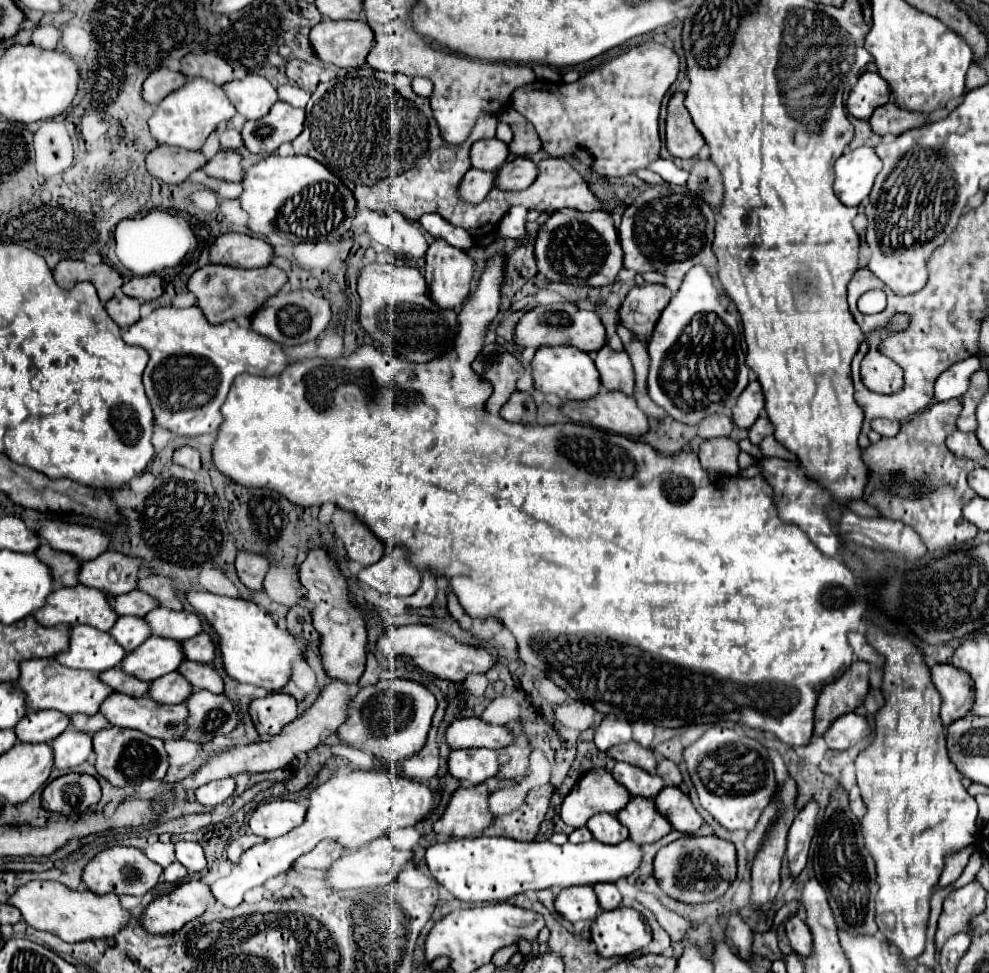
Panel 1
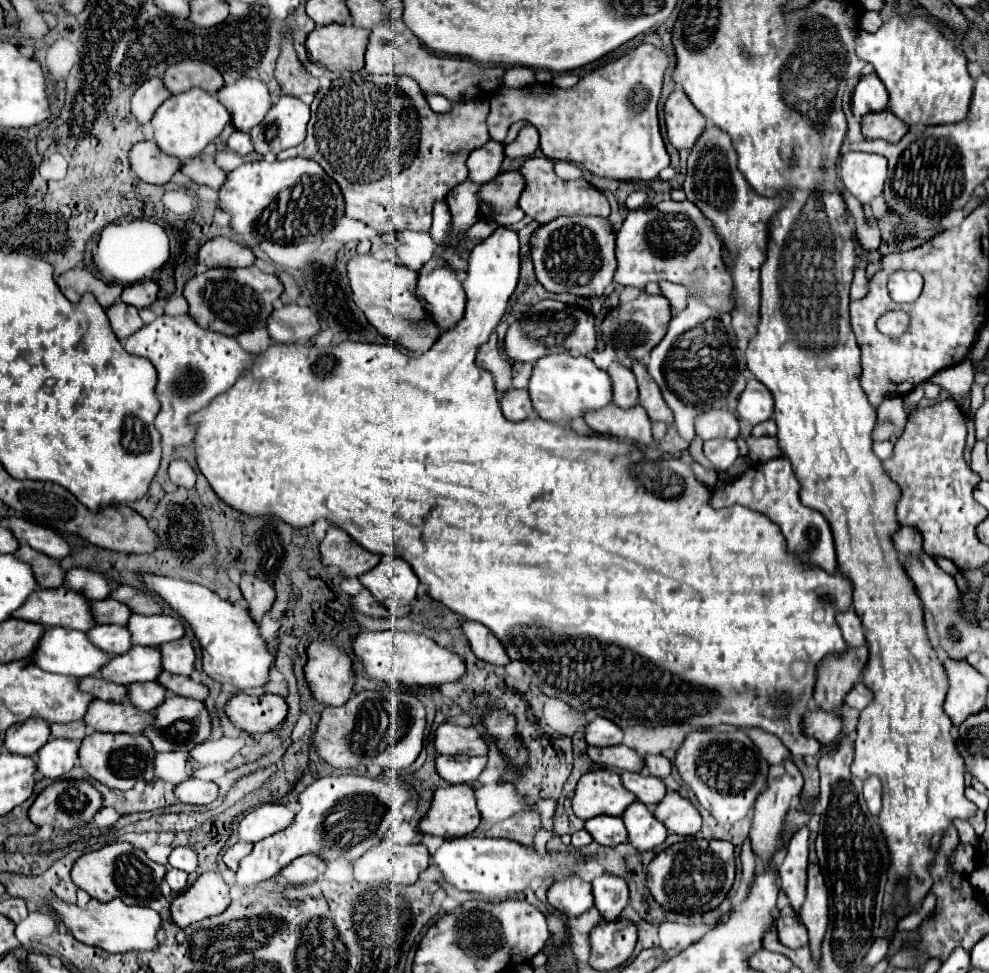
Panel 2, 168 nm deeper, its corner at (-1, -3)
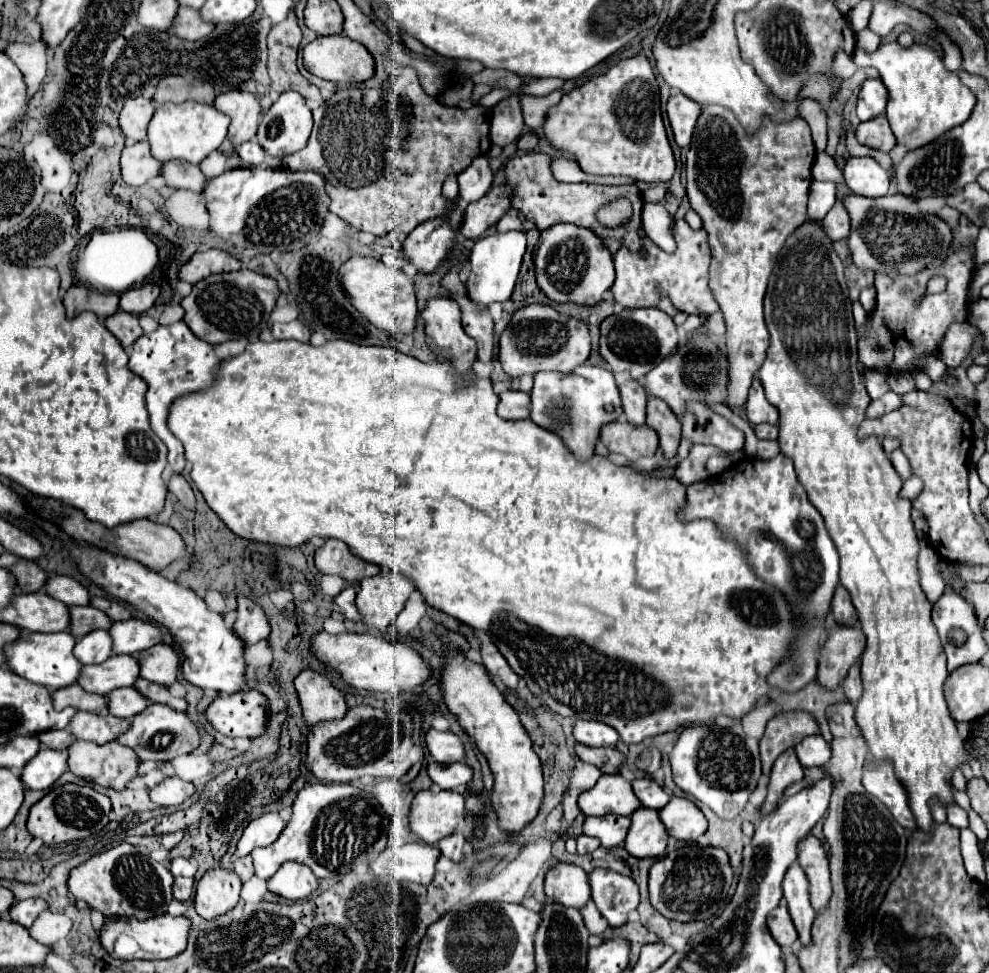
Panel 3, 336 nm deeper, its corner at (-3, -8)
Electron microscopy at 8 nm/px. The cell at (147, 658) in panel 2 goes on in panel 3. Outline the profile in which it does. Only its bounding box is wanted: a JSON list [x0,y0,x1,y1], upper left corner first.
[77,655,137,695]

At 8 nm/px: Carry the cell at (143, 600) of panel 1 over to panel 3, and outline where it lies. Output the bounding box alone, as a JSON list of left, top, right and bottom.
[69,607,111,639]

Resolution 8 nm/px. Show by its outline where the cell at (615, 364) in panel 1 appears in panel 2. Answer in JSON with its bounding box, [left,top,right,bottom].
[607,362,637,408]

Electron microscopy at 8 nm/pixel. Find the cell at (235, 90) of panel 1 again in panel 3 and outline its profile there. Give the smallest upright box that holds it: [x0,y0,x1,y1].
[215,91,261,147]

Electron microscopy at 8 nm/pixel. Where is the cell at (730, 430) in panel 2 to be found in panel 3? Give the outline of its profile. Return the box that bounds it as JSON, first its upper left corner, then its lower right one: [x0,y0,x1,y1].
[679,401,745,453]

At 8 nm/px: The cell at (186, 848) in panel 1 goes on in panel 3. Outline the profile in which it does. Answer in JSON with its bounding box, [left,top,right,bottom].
[171,857,197,877]

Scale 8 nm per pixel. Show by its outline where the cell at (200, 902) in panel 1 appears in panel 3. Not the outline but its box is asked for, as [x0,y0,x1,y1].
[195,869,241,919]

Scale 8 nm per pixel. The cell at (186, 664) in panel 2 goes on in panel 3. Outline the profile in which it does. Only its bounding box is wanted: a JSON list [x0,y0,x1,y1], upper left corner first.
[139,645,179,685]

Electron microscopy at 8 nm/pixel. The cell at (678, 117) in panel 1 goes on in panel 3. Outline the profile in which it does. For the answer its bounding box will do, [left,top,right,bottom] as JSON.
[667,93,701,147]

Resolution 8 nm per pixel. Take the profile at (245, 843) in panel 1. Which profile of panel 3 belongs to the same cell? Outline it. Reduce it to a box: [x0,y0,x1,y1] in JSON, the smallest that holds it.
[235,855,255,881]

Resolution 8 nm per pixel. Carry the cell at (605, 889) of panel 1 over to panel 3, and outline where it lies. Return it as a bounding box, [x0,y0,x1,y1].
[589,869,639,927]

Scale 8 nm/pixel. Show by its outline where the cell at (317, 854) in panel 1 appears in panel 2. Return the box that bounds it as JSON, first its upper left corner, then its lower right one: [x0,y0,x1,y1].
[281,854,325,884]

